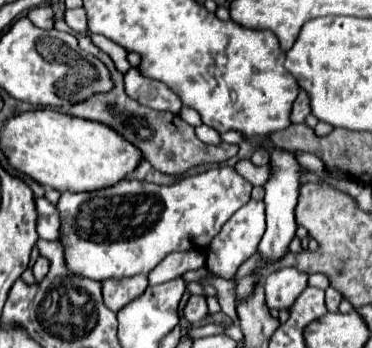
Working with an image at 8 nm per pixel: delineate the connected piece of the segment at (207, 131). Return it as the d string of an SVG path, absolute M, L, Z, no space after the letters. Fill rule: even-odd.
M200 125L200 127L195 128L195 133L198 135L198 139L204 141L204 143L210 143L210 145L218 145L220 143L220 133L214 127Z

